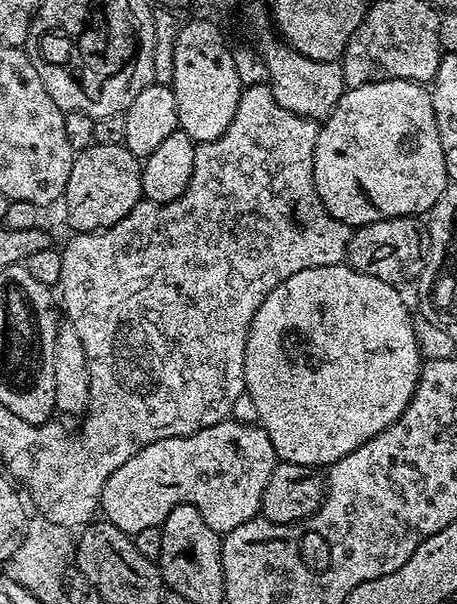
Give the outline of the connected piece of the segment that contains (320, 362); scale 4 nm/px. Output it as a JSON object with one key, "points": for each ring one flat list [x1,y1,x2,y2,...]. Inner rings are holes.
{"points":[[342,263,301,270,285,278,285,282,278,284,265,298,265,302,261,302,257,314,253,314,245,346,245,396,248,401,251,399,251,404,259,415,258,427,269,434,269,442,273,442,273,450,280,461,288,464,330,466,345,458,345,454,357,450,357,446,369,442,369,438,381,434,381,430,397,422,397,418,401,418,405,406,409,406,415,388,419,385,421,349,415,337,415,327,411,325,412,309,407,309,399,292,402,291,396,285,381,282,369,274,361,274,356,268]]}

